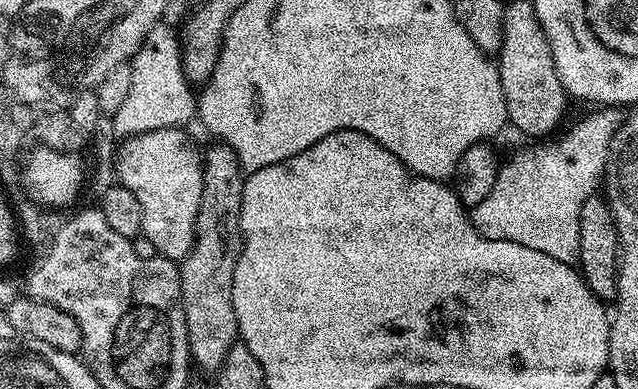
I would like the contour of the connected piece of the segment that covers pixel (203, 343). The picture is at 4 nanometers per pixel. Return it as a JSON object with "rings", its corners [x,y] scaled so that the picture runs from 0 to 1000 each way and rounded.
{"rings":[[[331,365],[329,380],[321,380],[317,404],[317,514],[313,548],[307,568],[304,635],[292,663],[284,668],[282,733],[285,735],[285,792],[292,817],[292,853],[298,918],[306,946],[317,954],[340,959],[348,946],[351,918],[357,918],[357,897],[375,879],[370,794],[364,794],[364,712],[370,702],[370,671],[379,648],[379,571],[376,537],[379,535],[379,476],[382,442],[370,393],[354,368]]]}

